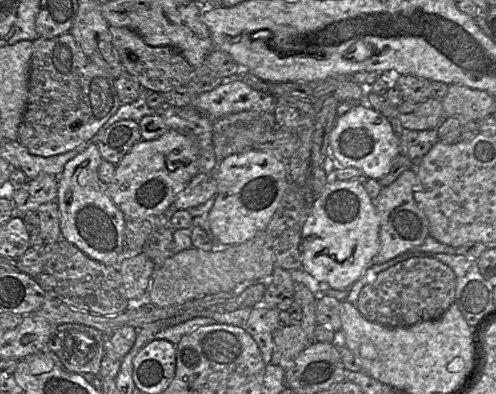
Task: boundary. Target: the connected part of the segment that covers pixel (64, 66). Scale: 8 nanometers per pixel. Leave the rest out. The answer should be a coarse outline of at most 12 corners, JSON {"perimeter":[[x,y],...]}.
{"perimeter":[[68,32],[33,42],[17,141],[59,155],[122,105]]}

